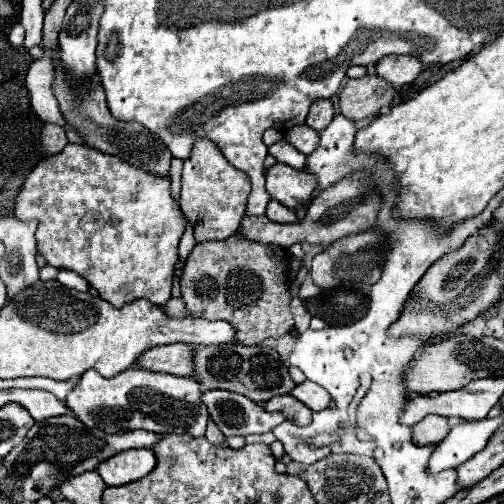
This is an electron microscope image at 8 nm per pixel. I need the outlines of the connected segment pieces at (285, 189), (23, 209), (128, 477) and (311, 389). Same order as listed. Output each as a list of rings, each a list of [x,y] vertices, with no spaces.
[[[281,162],[271,166],[265,178],[267,178],[267,192],[271,194],[271,198],[295,212],[307,208],[317,188],[317,176],[313,176],[313,172],[309,172],[307,168],[295,170]]]
[[[67,144],[59,154],[43,158],[25,178],[15,200],[15,216],[23,222],[37,218],[37,250],[57,270],[75,270],[117,308],[145,298],[165,306],[171,298],[177,246],[185,232],[185,218],[171,194],[171,178],[143,172],[121,158],[103,154],[83,144]]]
[[[123,450],[103,464],[99,464],[97,472],[105,480],[107,486],[123,486],[135,480],[141,480],[155,468],[155,454],[153,450]]]
[[[305,380],[303,384],[297,384],[293,388],[293,394],[291,396],[295,396],[297,400],[301,400],[303,404],[307,404],[313,412],[325,410],[325,408],[329,408],[333,404],[331,394],[325,388],[321,388],[319,384],[313,384],[309,380]]]

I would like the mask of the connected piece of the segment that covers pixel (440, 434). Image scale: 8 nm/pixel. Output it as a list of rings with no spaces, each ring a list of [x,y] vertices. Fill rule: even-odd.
[[[427,416],[417,426],[413,426],[413,442],[417,446],[437,446],[447,434],[451,426],[443,416]]]

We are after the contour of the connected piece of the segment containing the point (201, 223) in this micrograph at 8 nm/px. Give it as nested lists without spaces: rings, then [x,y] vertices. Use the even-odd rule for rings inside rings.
[[[197,140],[197,146],[193,146],[191,156],[183,160],[181,178],[183,182],[179,206],[193,226],[195,240],[197,242],[225,240],[231,234],[235,234],[245,216],[245,204],[251,190],[249,176],[231,166],[215,142]]]

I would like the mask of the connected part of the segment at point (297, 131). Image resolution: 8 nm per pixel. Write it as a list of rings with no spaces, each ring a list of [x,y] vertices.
[[[307,124],[293,126],[293,128],[285,134],[285,138],[287,138],[299,152],[303,152],[305,156],[309,156],[309,154],[317,148],[317,142],[319,142],[317,130],[309,128]]]

